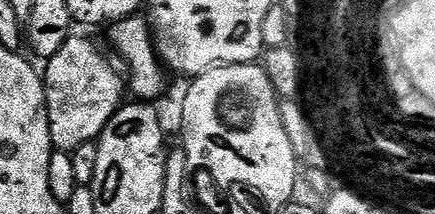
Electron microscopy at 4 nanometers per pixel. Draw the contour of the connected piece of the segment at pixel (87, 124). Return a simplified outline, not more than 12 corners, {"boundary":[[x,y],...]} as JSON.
{"boundary":[[70,36],[46,65],[54,150],[96,141],[127,81]]}

